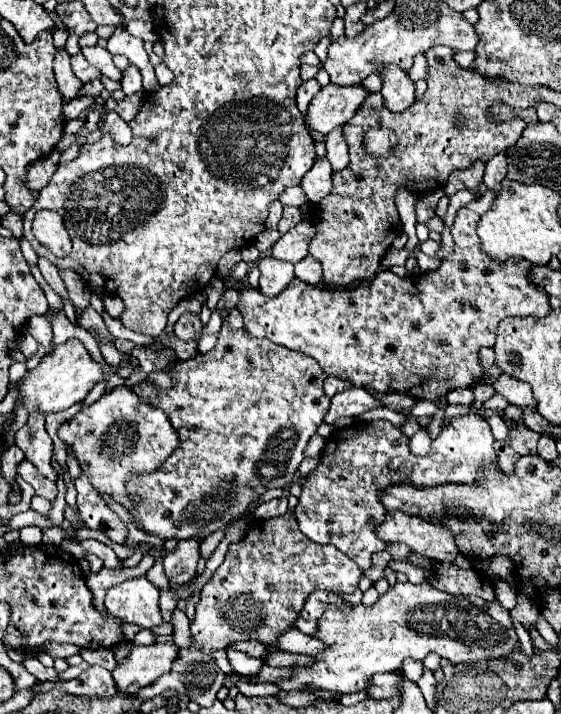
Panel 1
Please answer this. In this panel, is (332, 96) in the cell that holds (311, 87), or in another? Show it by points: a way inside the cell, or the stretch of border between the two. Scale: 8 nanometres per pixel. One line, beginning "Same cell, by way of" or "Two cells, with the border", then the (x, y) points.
Two cells, with the border (305, 117), (307, 116), (308, 108), (311, 104), (311, 101), (313, 100), (313, 97), (315, 97), (315, 95), (319, 93), (322, 87)

